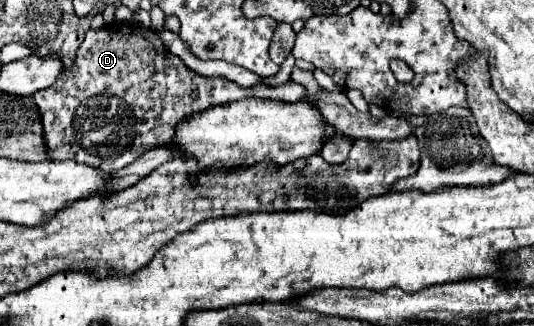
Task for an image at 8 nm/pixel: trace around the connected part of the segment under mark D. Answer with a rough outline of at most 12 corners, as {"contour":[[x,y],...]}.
{"contour":[[133,23],[89,29],[33,93],[51,159],[103,171],[193,113],[301,101],[199,75]]}

